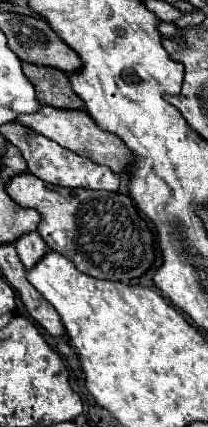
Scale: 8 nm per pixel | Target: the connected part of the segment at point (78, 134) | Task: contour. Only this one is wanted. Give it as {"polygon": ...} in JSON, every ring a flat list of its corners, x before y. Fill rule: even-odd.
{"polygon":[[41,104,37,112,19,114,17,122,21,122,23,126,47,136,49,140,55,140,57,144,61,144,67,150,73,150,75,154,91,158,97,164,105,164,113,172,121,172,129,164,129,160,133,158,129,148,123,144,123,140,119,136,105,132,105,130,99,130,95,126,95,122,91,120,91,116,83,110,67,110,67,108,53,108,53,106]]}

